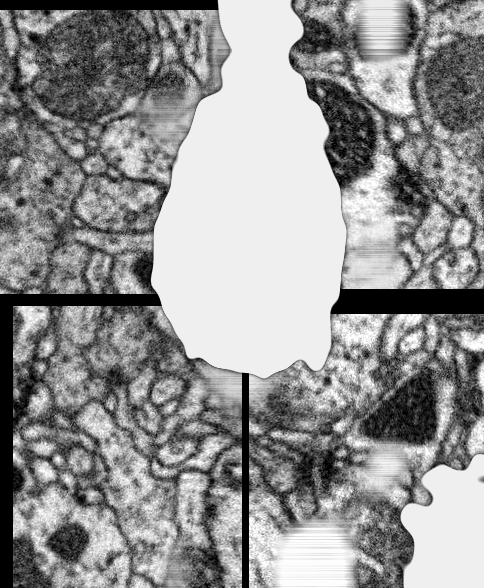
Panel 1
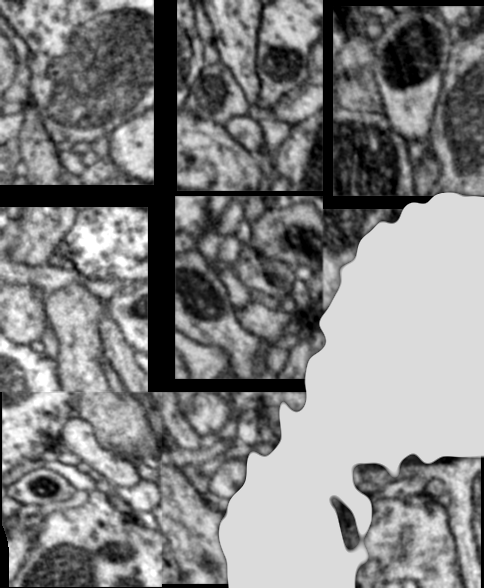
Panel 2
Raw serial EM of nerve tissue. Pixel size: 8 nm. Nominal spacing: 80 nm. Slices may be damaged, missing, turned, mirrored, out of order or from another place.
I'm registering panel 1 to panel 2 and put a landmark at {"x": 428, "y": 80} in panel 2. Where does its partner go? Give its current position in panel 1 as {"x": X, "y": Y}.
{"x": 406, "y": 49}

